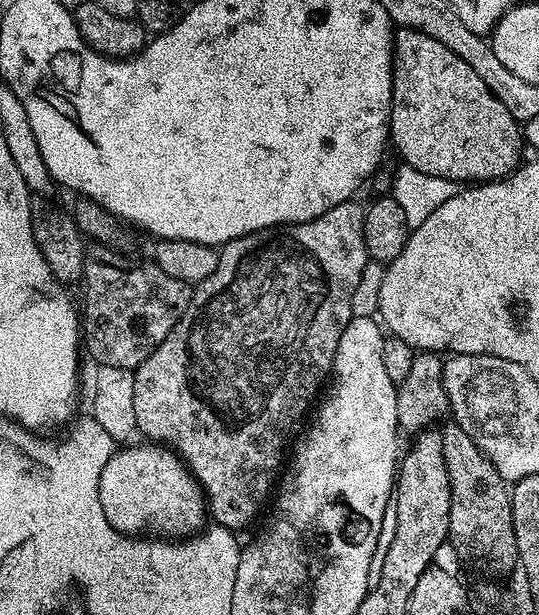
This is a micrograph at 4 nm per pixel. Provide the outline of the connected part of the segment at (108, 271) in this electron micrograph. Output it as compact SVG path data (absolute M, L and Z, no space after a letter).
M150 261L127 271L110 263L87 262L85 283L87 319L85 315L80 323L85 354L87 351L98 367L115 366L131 372L172 333L184 309L188 309L192 294L191 284L170 277Z

